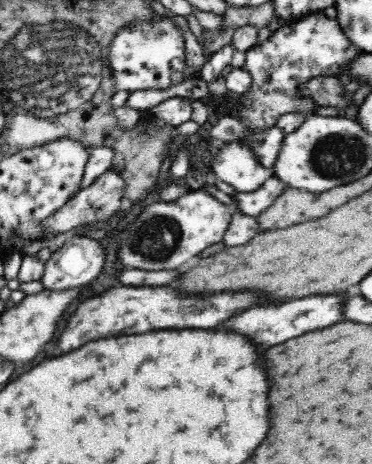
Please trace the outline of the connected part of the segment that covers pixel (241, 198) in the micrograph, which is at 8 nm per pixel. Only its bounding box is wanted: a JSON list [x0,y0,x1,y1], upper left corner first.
[233,175,287,218]

